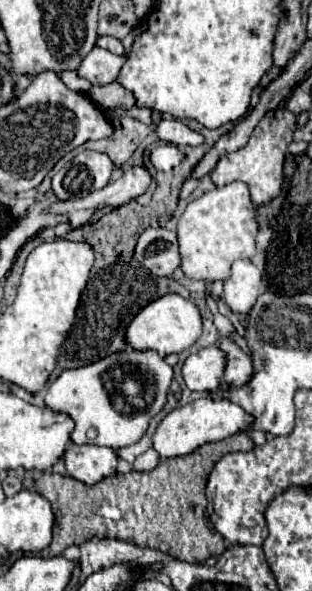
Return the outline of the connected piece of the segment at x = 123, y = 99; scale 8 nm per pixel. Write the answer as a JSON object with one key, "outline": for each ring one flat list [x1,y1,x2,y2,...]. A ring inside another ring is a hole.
{"outline":[[106,85,106,87,92,87,90,89,90,99,94,105,98,105,102,111,114,111,114,109,132,109,134,97,130,91,126,91,122,85]]}

